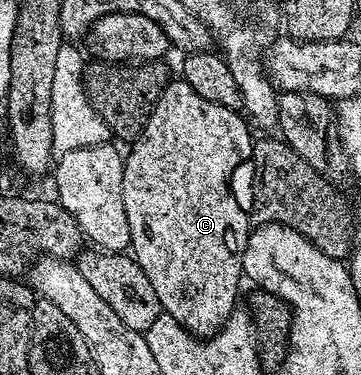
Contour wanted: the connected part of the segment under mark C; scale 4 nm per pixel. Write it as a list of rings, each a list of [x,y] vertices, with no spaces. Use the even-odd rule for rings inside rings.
[[[181,78],[172,79],[165,86],[161,98],[153,106],[141,134],[130,145],[131,153],[126,153],[123,162],[123,193],[125,194],[125,218],[129,218],[130,255],[145,270],[145,278],[153,282],[153,290],[157,293],[160,309],[166,315],[174,318],[186,332],[192,332],[200,338],[210,338],[220,331],[223,323],[231,317],[237,307],[235,299],[239,296],[239,280],[244,279],[243,255],[249,235],[249,212],[246,207],[239,205],[237,197],[231,193],[231,175],[242,166],[243,160],[250,161],[253,156],[253,135],[247,129],[248,121],[234,108],[217,106],[217,102],[209,102],[193,90]]]

